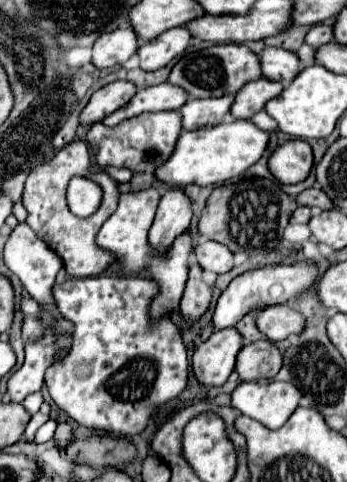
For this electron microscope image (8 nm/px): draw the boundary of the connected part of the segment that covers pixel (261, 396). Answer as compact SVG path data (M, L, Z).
M242 381L232 393L232 407L242 415L260 421L268 429L278 429L298 407L302 393L292 383L272 381L266 385Z

